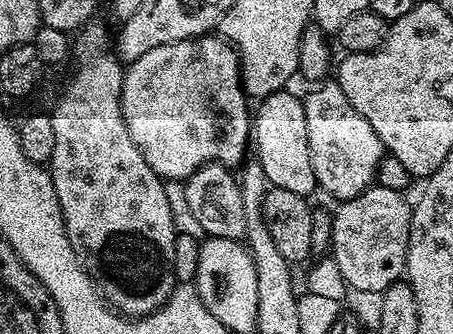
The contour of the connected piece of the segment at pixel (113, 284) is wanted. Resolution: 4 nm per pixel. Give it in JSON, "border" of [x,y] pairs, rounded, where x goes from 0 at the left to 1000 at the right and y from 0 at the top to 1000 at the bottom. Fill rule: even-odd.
{"border":[[[199,63],[179,84],[166,117],[166,189],[170,177],[170,204],[152,225],[152,240],[143,249],[143,263],[135,272],[135,287],[126,296],[126,311],[113,323],[117,371],[121,374],[121,458],[113,458],[104,491],[108,527],[117,533],[121,554],[121,590],[130,590],[130,626],[143,665],[143,695],[148,722],[157,722],[157,746],[166,746],[166,769],[188,796],[192,820],[205,832],[205,853],[223,874],[225,895],[249,922],[252,931],[278,949],[309,949],[329,943],[336,931],[349,931],[377,889],[382,862],[393,856],[395,838],[382,811],[382,784],[386,781],[386,722],[395,701],[395,683],[382,671],[382,620],[373,611],[373,584],[364,575],[366,551],[353,524],[344,524],[316,482],[316,458],[289,422],[289,398],[280,398],[276,353],[267,335],[267,269],[276,240],[278,204],[269,180],[260,177],[245,150],[245,93],[230,81],[216,63]]]}

